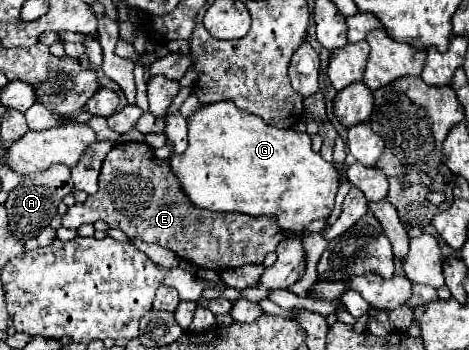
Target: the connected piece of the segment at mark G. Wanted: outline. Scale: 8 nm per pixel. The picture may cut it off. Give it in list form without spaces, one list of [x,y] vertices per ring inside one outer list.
[[[220,101],[212,105],[202,105],[196,113],[188,117],[188,149],[182,155],[172,153],[168,157],[172,173],[176,173],[180,187],[188,199],[208,211],[236,211],[246,215],[276,215],[280,227],[290,233],[300,233],[310,221],[326,219],[334,207],[338,191],[338,173],[326,163],[320,153],[312,151],[312,141],[308,133],[298,133],[294,129],[274,129],[260,117],[238,109],[232,101]]]

